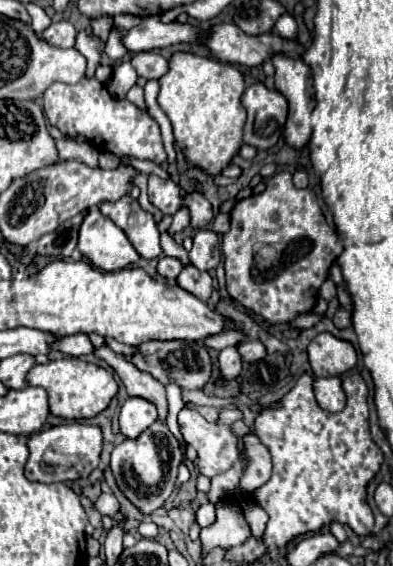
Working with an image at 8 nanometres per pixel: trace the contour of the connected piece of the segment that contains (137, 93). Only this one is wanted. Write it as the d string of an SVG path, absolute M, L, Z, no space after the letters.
M135 85L135 87L131 87L131 89L129 89L127 99L129 99L131 103L135 103L139 109L147 111L147 105L145 105L145 101L143 101L143 89L141 89L139 85Z

